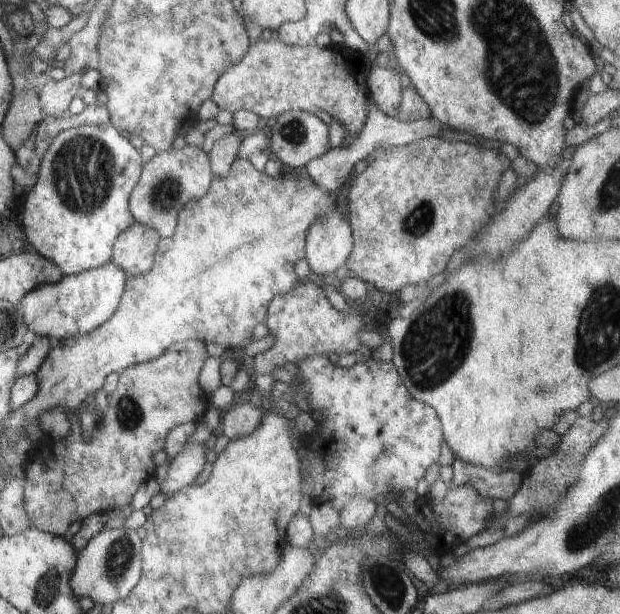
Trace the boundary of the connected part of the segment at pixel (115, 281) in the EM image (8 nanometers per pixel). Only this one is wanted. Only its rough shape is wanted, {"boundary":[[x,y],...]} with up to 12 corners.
{"boundary":[[112,261],[35,288],[23,322],[56,342],[115,313],[125,273]]}

